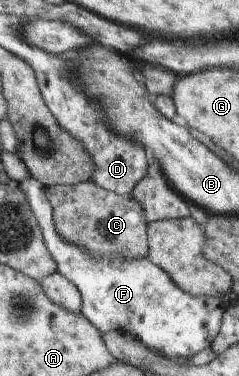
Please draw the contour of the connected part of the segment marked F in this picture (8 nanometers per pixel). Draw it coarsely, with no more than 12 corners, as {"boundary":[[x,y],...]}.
{"boundary":[[37,180],[18,183],[56,271],[99,332],[167,358],[211,346],[217,298],[154,263],[63,241]]}

